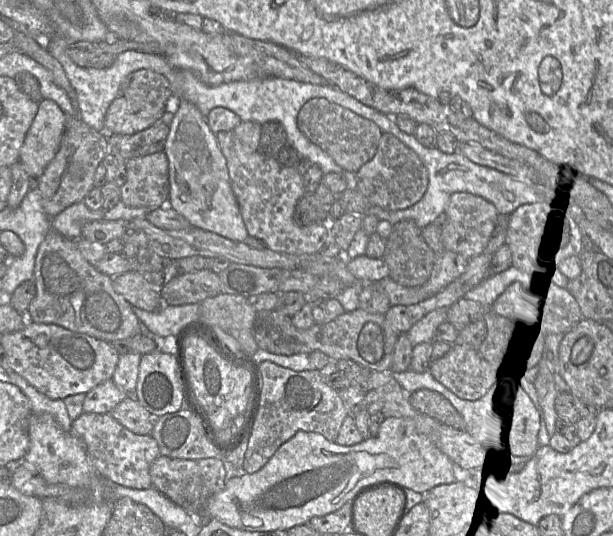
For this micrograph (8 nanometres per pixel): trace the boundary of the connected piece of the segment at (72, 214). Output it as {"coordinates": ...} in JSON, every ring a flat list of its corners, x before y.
{"coordinates":[[83,201,74,203,51,219,52,230,69,239,81,237,82,225,85,222,102,220,105,215,103,208,90,210]]}

